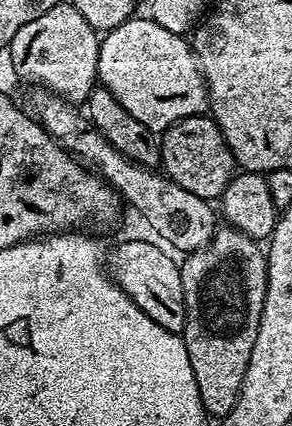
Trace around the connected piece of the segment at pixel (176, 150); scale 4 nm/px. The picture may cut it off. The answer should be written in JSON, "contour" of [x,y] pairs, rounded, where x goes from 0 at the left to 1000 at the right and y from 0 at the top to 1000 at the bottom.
{"contour":[[[705,268],[644,272],[589,291],[551,317],[551,397],[616,441],[709,469],[757,467],[781,432],[808,411],[801,359],[781,347],[729,275]]]}

